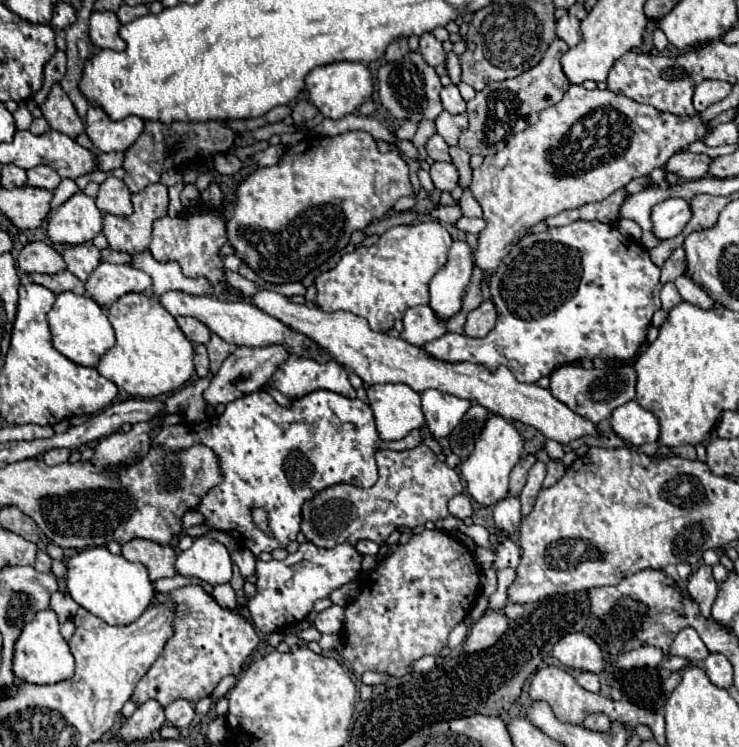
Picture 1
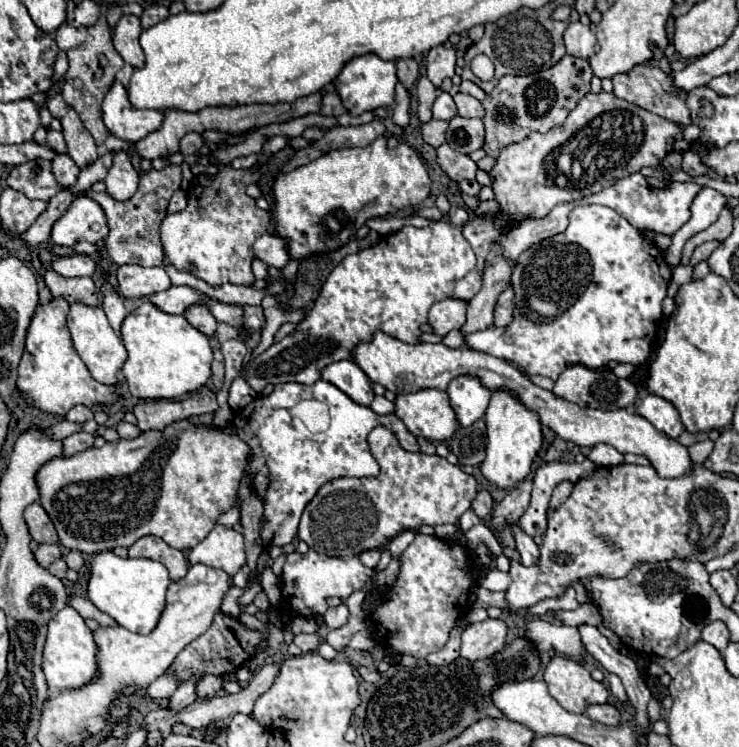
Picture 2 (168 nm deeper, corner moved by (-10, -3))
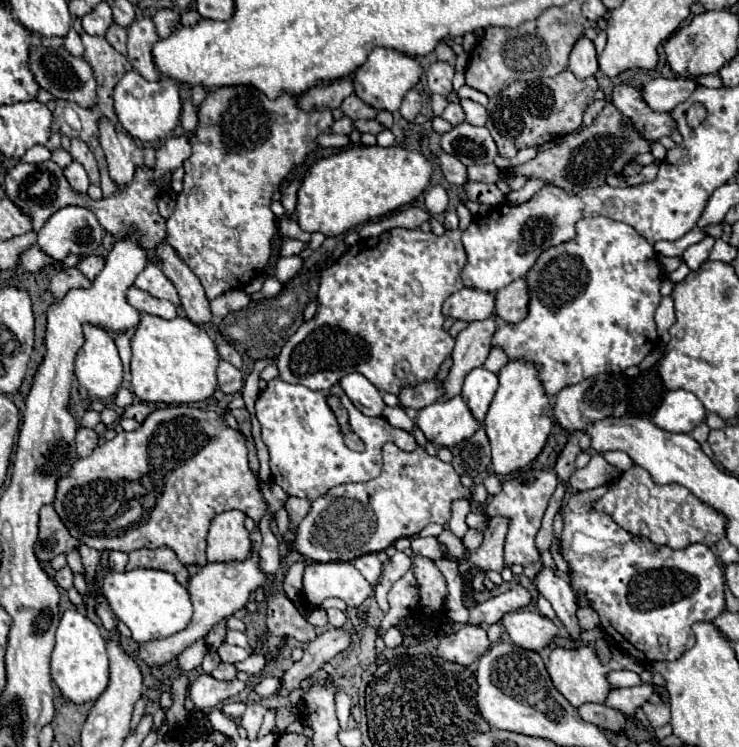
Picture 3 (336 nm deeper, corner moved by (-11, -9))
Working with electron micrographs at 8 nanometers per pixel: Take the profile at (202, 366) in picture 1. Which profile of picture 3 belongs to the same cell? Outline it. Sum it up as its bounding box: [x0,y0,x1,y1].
[218,361,244,393]

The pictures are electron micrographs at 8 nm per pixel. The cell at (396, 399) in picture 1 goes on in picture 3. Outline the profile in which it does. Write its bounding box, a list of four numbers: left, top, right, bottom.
[416,397,482,447]

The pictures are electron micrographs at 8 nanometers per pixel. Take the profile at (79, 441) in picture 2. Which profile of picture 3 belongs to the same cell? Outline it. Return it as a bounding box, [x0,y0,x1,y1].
[76,427,98,457]

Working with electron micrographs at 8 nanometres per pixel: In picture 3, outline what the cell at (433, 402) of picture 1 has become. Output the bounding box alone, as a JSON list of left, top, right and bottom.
[462,367,498,421]

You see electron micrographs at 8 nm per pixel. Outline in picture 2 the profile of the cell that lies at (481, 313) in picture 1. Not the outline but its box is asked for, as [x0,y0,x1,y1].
[495,287,513,327]

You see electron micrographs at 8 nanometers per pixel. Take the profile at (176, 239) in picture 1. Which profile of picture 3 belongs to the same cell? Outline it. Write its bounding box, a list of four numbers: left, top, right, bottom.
[166,85,334,299]

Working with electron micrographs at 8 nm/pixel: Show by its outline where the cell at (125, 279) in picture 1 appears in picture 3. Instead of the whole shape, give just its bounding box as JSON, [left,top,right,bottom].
[136,263,180,307]

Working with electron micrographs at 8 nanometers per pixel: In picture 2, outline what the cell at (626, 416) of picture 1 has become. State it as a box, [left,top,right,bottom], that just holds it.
[635,395,683,439]

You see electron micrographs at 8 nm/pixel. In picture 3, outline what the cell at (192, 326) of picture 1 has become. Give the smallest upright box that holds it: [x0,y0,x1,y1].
[156,241,212,325]

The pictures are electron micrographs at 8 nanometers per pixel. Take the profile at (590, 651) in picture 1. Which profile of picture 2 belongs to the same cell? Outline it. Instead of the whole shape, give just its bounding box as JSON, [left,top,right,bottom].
[523,619,585,659]

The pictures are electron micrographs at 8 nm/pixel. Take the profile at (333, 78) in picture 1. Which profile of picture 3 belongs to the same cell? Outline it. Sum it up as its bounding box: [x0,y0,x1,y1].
[354,47,422,111]

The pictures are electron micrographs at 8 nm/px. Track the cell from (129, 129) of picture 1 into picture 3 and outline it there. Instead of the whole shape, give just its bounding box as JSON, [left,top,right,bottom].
[114,73,180,141]

